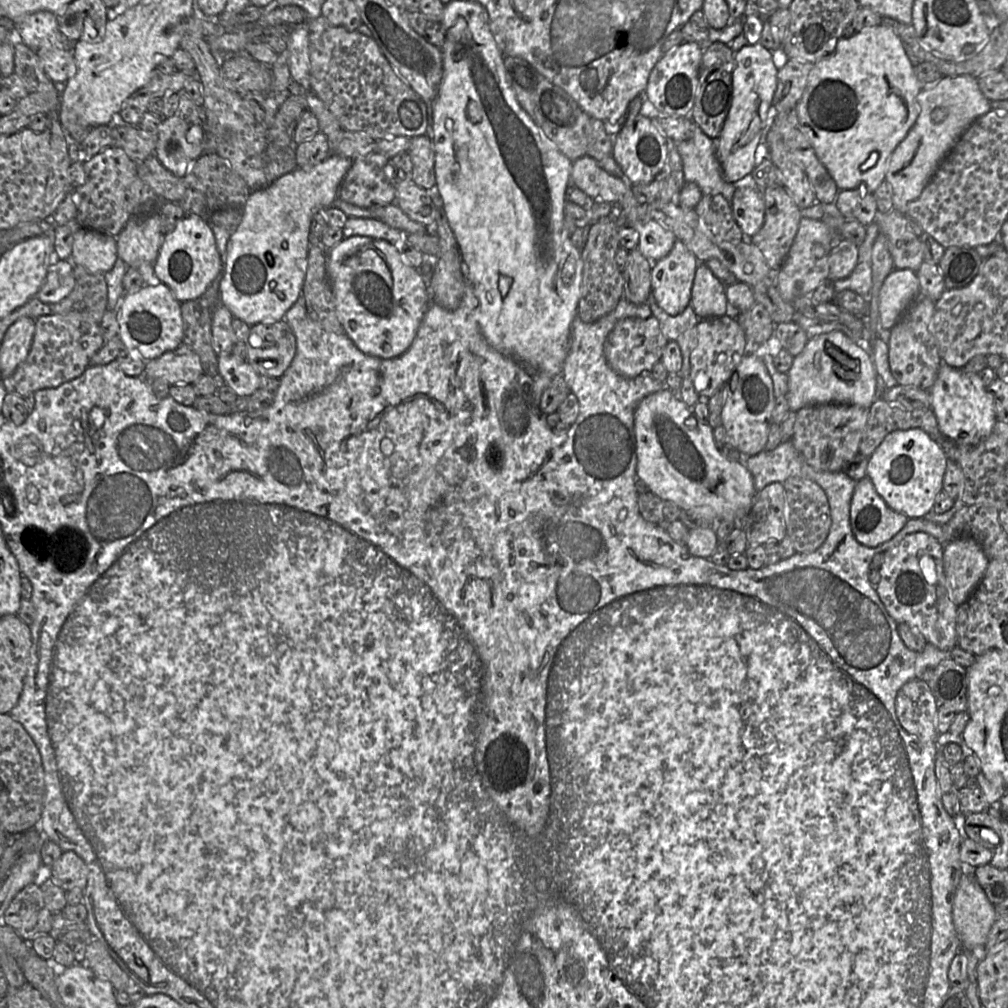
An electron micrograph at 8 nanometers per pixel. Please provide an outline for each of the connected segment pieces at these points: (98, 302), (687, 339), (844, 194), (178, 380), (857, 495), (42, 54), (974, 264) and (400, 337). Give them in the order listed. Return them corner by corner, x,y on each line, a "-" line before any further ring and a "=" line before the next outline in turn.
80,265
73,266
75,285
61,301
49,304
52,314
80,313
92,318
98,324
107,310
107,283
104,273
91,273
=
652,293
647,299
652,316
659,321
661,331
668,341
676,341
682,353
682,367
679,371
681,377
690,376
690,354
695,347
697,340
697,324
700,321
692,305
676,315
667,314
658,306
=
866,189
840,190
834,204
846,219
854,219
864,226
875,221
876,200
=
183,343
176,349
145,362
146,380
163,379
170,385
193,384
204,374
198,354
=
865,477
856,483
850,504
850,524
855,539
866,547
877,547
898,533
909,518
888,507
=
40,49
35,51
45,74
52,82
66,83
76,73
73,52
63,49
=
949,247
939,262
946,290
960,289
978,274
983,258
974,248
=
356,235
344,238
339,244
327,250
327,273
337,315
345,334
365,354
382,359
402,355
414,341
429,306
426,277
404,260
399,246
386,240

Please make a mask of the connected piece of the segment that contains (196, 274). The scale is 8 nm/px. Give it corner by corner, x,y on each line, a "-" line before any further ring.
186,215
175,229
164,235
154,264
156,277
169,287
180,303
199,298
220,273
221,255
207,218

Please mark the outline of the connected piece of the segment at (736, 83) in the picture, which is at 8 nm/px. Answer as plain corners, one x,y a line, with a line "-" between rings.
760,43
748,44
735,53
732,106
720,135
713,139
715,154
727,182
734,184
750,176
758,159
768,158
766,136
771,125
778,71
773,53

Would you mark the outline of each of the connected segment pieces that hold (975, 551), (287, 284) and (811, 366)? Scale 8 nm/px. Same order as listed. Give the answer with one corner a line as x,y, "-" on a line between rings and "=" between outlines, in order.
962,537
943,546
943,566
951,601
958,607
977,588
989,559
974,539
=
334,152
310,168
296,168
264,188
252,190
243,219
227,247
220,303
249,326
282,320
302,294
313,217
333,206
353,160
=
842,331
820,334
808,340
788,371
786,398
790,411
808,405
854,404
870,408
876,398
877,371
870,352

